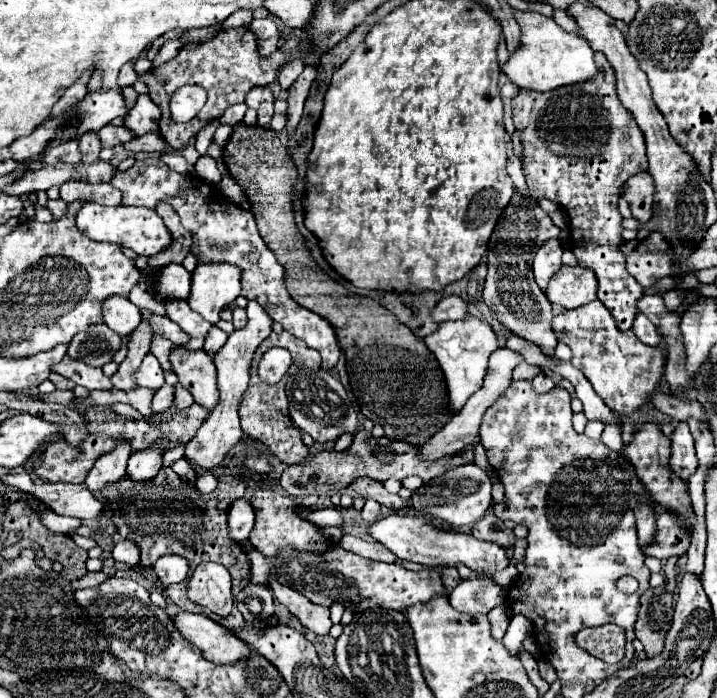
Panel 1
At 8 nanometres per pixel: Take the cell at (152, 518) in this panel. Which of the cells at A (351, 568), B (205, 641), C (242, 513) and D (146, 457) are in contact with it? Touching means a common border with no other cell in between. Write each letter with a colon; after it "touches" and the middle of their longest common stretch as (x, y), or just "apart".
A: touches (249, 567)
B: apart
C: touches (226, 521)
D: touches (143, 480)

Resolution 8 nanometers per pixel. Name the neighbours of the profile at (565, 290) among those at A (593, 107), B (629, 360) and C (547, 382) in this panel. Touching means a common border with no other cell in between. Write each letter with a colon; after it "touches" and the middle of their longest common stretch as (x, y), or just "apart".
A: touches (595, 277)
B: touches (582, 305)
C: apart

